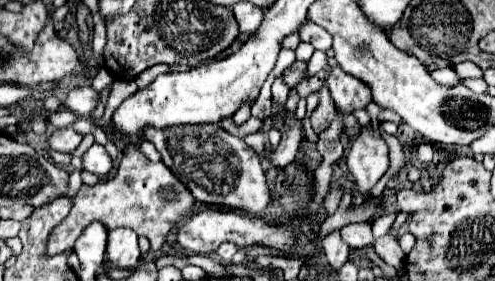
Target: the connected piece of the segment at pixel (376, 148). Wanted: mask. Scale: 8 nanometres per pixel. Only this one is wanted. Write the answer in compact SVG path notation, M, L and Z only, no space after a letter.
M371 127L361 129L361 135L351 141L347 153L347 167L355 179L349 207L349 211L353 211L361 205L373 203L375 197L371 195L371 189L389 167L387 143L383 141L383 137L373 137Z

